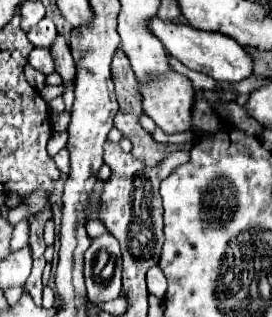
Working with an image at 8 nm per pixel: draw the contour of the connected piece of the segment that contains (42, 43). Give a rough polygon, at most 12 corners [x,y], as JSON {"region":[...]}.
{"region":[[46,17],[28,33],[34,47],[50,49],[58,37],[56,25]]}

